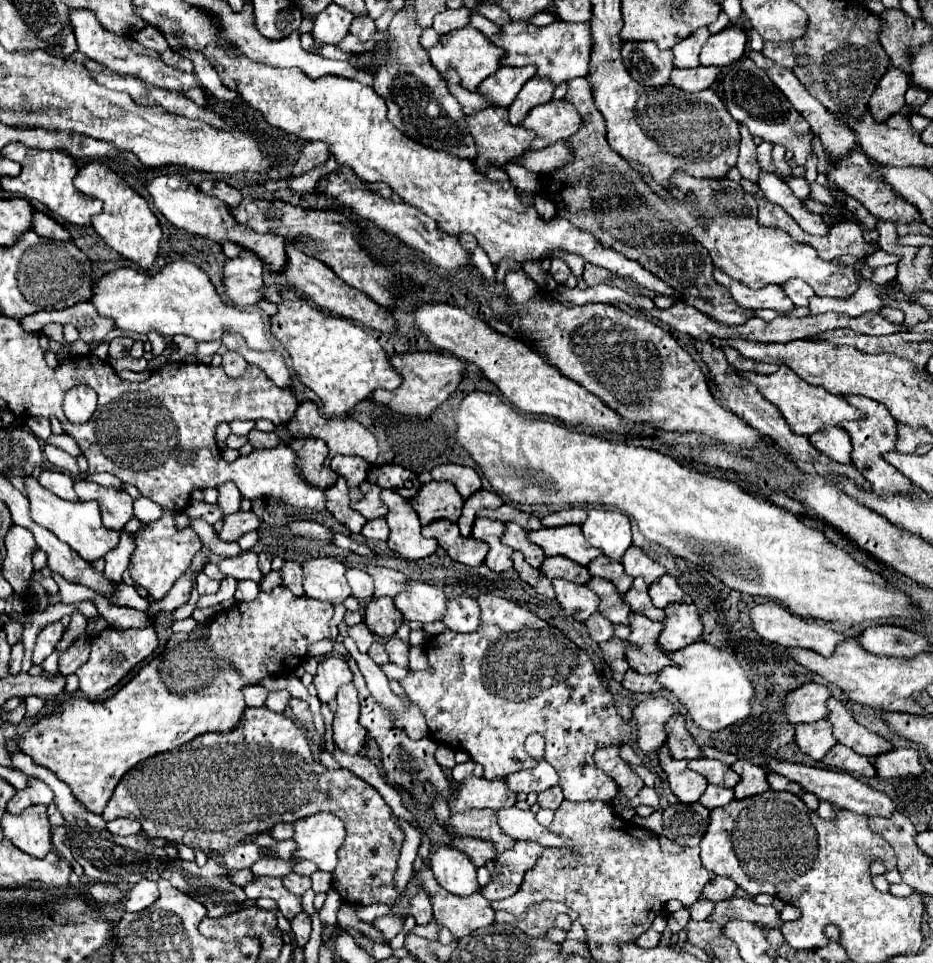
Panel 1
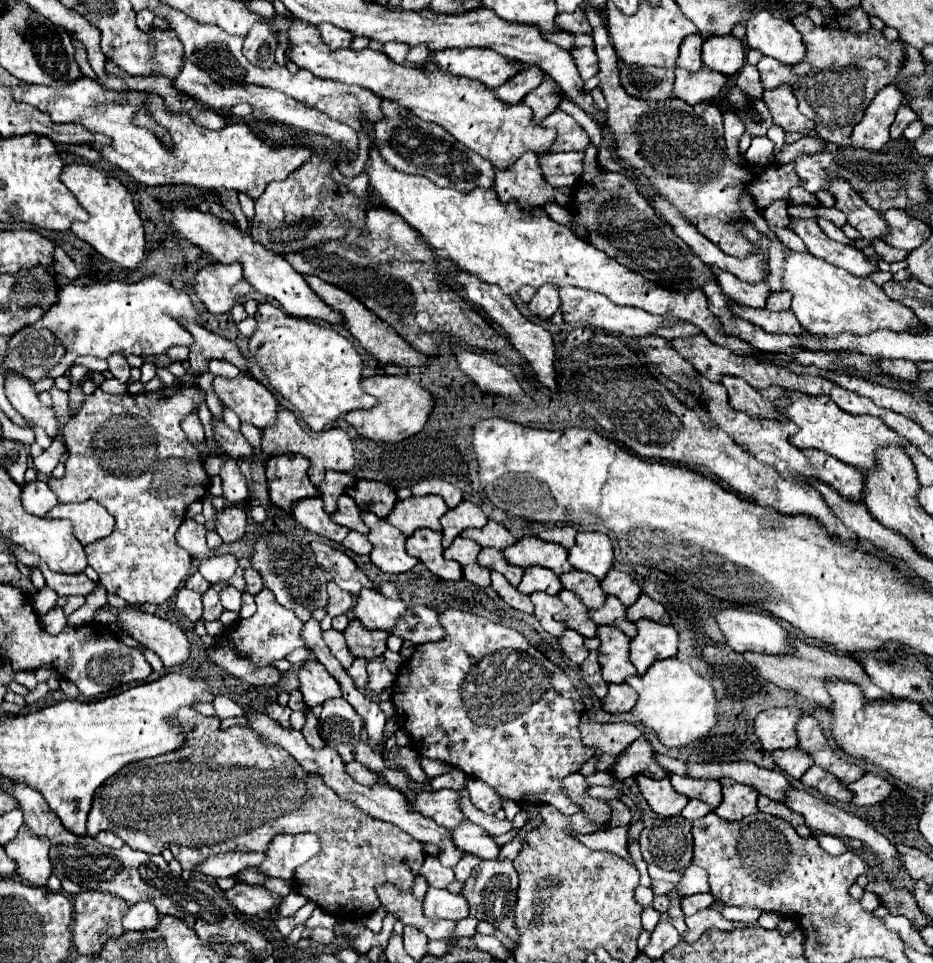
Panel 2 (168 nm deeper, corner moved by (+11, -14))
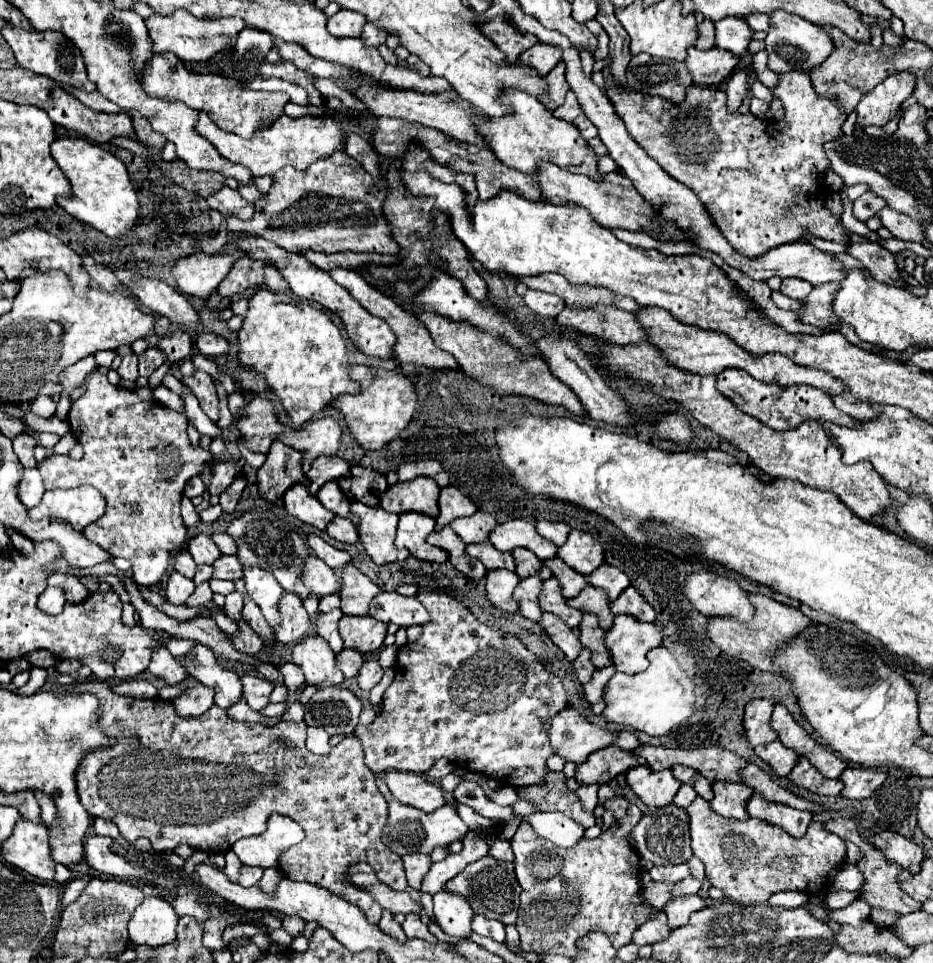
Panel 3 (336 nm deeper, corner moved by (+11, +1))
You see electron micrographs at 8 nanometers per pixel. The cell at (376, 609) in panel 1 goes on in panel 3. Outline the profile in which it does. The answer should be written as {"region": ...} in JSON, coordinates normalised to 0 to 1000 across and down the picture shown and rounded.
{"region":[[[368,639],[363,645],[363,657],[372,674],[380,674],[385,678],[400,678],[411,670],[415,649],[395,639],[389,641]]]}

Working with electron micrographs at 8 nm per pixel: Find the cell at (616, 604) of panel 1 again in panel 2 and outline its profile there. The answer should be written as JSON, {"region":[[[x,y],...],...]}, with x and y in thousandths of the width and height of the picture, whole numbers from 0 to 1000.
{"region":[[[603,613],[599,617],[599,621],[603,623],[603,627],[608,629],[606,640],[601,640],[601,644],[606,644],[606,648],[621,656],[627,663],[638,663],[640,660],[640,648],[636,644],[631,644],[631,631],[625,627],[625,623],[610,613]]]}

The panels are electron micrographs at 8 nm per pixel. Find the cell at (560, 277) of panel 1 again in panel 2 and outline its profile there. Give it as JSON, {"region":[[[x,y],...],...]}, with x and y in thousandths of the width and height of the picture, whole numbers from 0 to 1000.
{"region":[[[584,295],[584,297],[580,297],[578,301],[576,301],[576,305],[571,307],[571,312],[567,314],[567,322],[573,326],[573,328],[578,328],[578,330],[582,330],[582,332],[588,332],[593,326],[595,326],[595,322],[599,320],[599,303],[597,303],[597,297],[595,295]]]}

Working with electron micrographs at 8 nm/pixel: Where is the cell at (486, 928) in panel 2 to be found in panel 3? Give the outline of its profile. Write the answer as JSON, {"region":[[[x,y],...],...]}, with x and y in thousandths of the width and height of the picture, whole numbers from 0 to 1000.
{"region":[[[516,949],[507,952],[507,967],[534,979],[539,979],[542,974],[541,962],[537,957],[523,954]]]}

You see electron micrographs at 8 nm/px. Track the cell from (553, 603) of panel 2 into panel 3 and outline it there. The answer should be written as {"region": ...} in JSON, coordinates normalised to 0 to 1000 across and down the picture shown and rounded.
{"region":[[[565,599],[561,601],[554,612],[550,614],[550,622],[556,626],[556,637],[569,645],[580,643],[580,632],[576,628],[576,616],[580,614],[580,601],[578,599]]]}

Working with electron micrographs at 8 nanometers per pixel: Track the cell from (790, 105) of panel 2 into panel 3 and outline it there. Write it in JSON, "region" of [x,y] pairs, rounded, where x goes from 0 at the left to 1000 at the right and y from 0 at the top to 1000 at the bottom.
{"region":[[[653,70],[646,72],[646,78],[648,78],[648,92],[651,92],[651,99],[655,103],[655,107],[659,109],[661,113],[661,119],[668,124],[668,128],[672,130],[672,136],[676,138],[676,142],[696,159],[696,163],[700,163],[719,184],[723,184],[726,188],[730,188],[732,192],[736,192],[747,205],[749,209],[760,217],[766,234],[773,238],[775,246],[783,252],[783,256],[798,265],[798,267],[816,267],[820,265],[822,261],[835,256],[835,254],[841,254],[841,252],[852,252],[852,250],[859,250],[863,248],[865,244],[871,244],[871,246],[878,246],[878,248],[886,248],[886,250],[897,250],[897,252],[910,252],[910,240],[908,236],[901,232],[901,227],[897,223],[893,223],[886,215],[884,215],[884,209],[889,207],[889,196],[884,192],[884,180],[889,175],[889,165],[884,161],[884,155],[882,155],[882,148],[886,146],[895,146],[904,140],[901,132],[904,128],[908,126],[910,117],[906,117],[904,111],[897,109],[897,105],[893,101],[884,101],[884,99],[878,99],[874,92],[871,92],[871,86],[867,82],[867,78],[863,76],[839,76],[836,77],[836,84],[832,91],[826,93],[829,102],[835,103],[840,111],[841,115],[841,132],[839,134],[833,134],[831,126],[816,126],[807,119],[786,119],[779,115],[779,99],[773,94],[773,92],[760,92],[760,90],[738,90],[738,97],[736,97],[736,103],[730,107],[730,109],[717,109],[717,105],[711,105],[708,101],[691,101],[691,99],[685,99],[685,97],[678,97],[676,92],[672,94],[666,94],[655,78],[653,78]]]}

